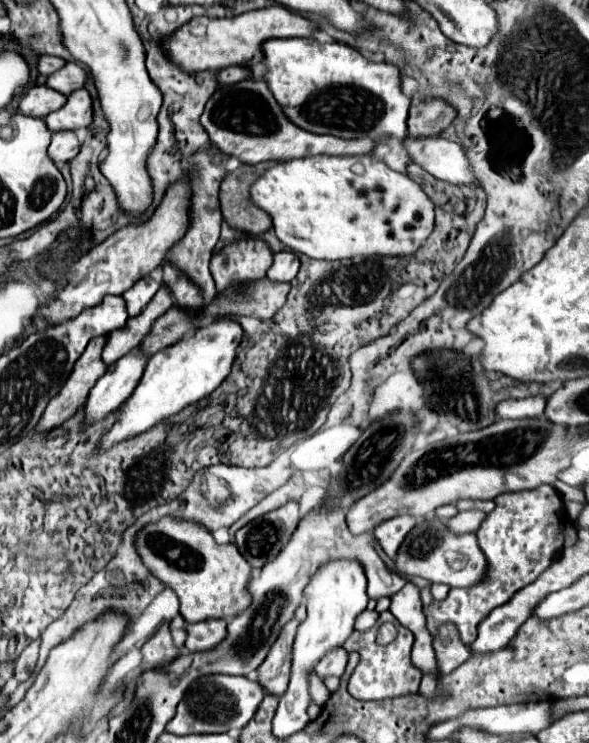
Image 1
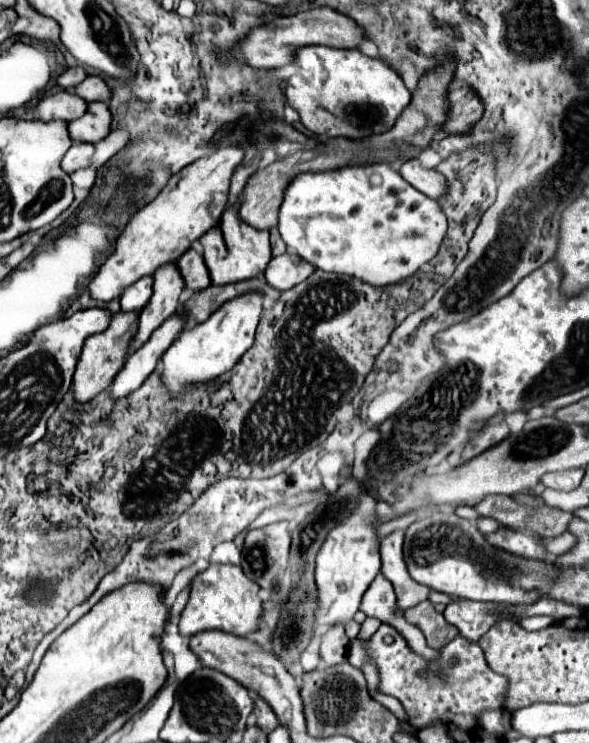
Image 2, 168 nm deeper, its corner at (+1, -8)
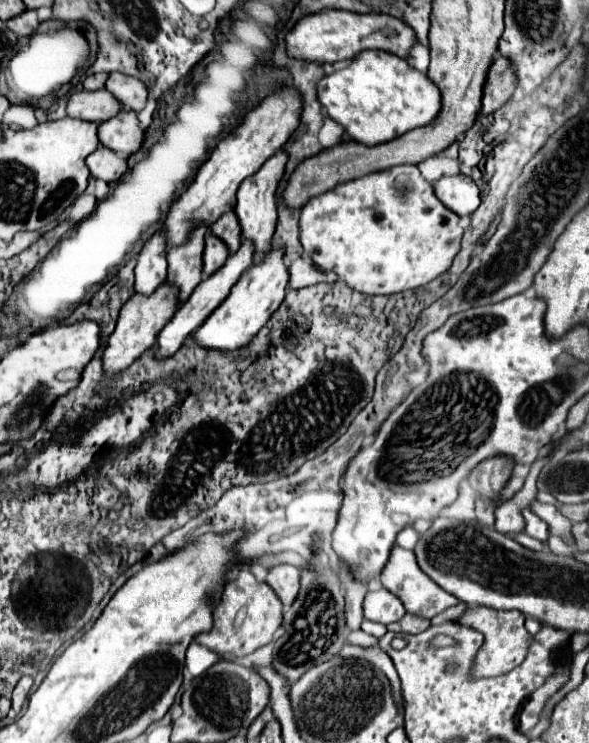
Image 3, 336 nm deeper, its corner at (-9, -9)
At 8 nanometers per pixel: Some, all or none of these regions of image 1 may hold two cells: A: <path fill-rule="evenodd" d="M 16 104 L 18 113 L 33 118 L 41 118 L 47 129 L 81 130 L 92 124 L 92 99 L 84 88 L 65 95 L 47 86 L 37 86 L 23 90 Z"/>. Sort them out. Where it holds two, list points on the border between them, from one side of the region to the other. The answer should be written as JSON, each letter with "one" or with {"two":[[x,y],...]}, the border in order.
{"A":{"two":[[67,95],[56,109],[52,109],[41,118]]}}

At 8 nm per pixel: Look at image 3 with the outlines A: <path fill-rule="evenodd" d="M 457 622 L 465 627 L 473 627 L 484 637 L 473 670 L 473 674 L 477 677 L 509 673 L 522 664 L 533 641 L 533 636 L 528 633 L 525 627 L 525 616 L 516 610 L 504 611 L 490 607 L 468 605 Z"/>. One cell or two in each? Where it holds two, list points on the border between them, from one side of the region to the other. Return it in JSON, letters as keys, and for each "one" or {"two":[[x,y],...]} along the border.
{"A":"one"}

